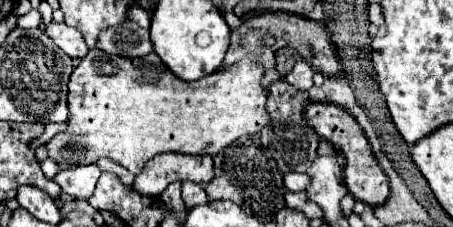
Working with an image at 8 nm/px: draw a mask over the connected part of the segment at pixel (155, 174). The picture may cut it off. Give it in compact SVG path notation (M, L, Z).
M165 152L151 158L143 172L135 178L133 188L143 196L159 196L171 182L193 180L207 184L213 178L211 156L187 156L181 152Z

